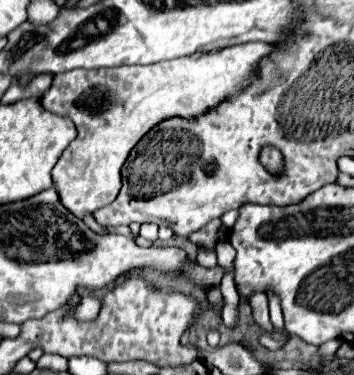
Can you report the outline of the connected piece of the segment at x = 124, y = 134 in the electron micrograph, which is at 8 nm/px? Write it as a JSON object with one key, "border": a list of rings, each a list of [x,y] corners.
{"border":[[[239,44],[235,48],[221,48],[219,52],[195,54],[187,58],[163,60],[147,66],[117,66],[117,68],[99,68],[99,70],[71,70],[53,78],[53,86],[43,94],[43,108],[53,114],[67,116],[77,126],[79,136],[65,148],[59,162],[53,168],[53,184],[59,194],[61,204],[75,214],[77,218],[85,218],[95,210],[111,204],[121,190],[121,166],[127,160],[131,148],[159,122],[179,116],[179,118],[195,118],[219,108],[225,100],[245,92],[253,78],[259,62],[273,50],[273,44]]]}

